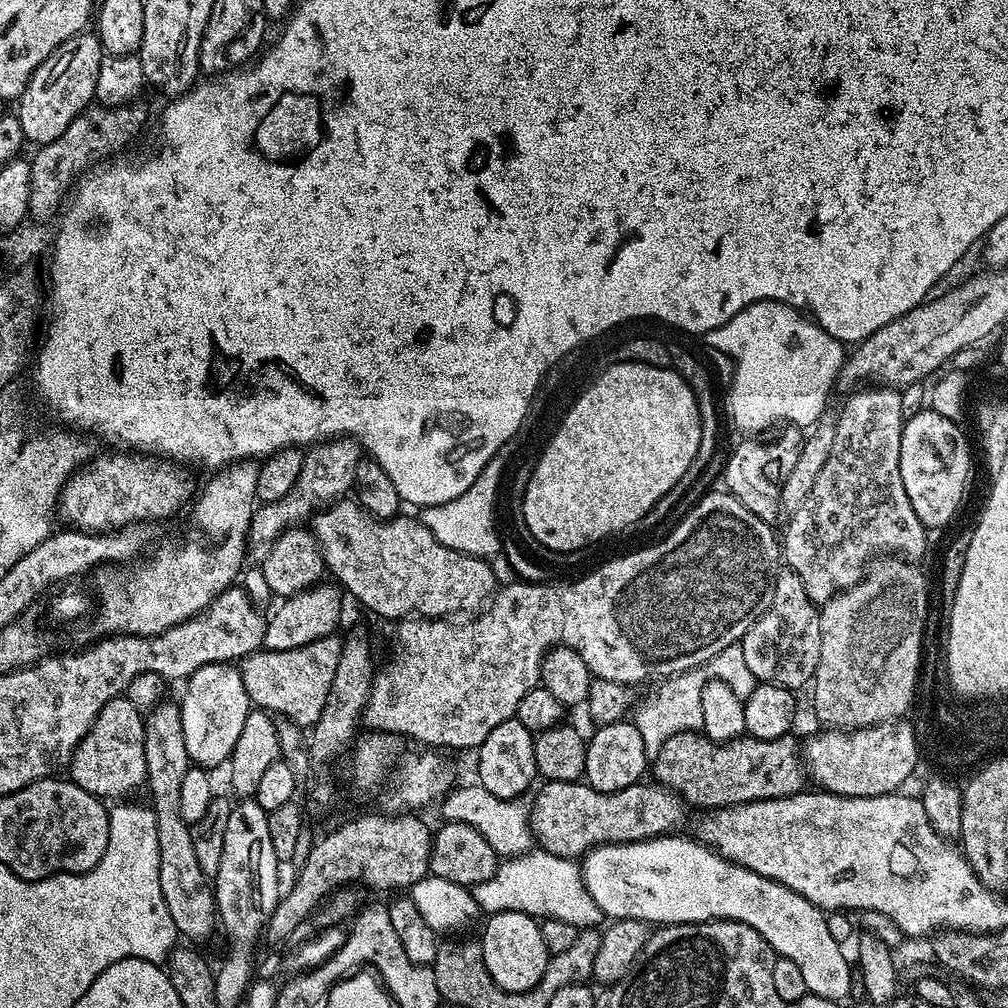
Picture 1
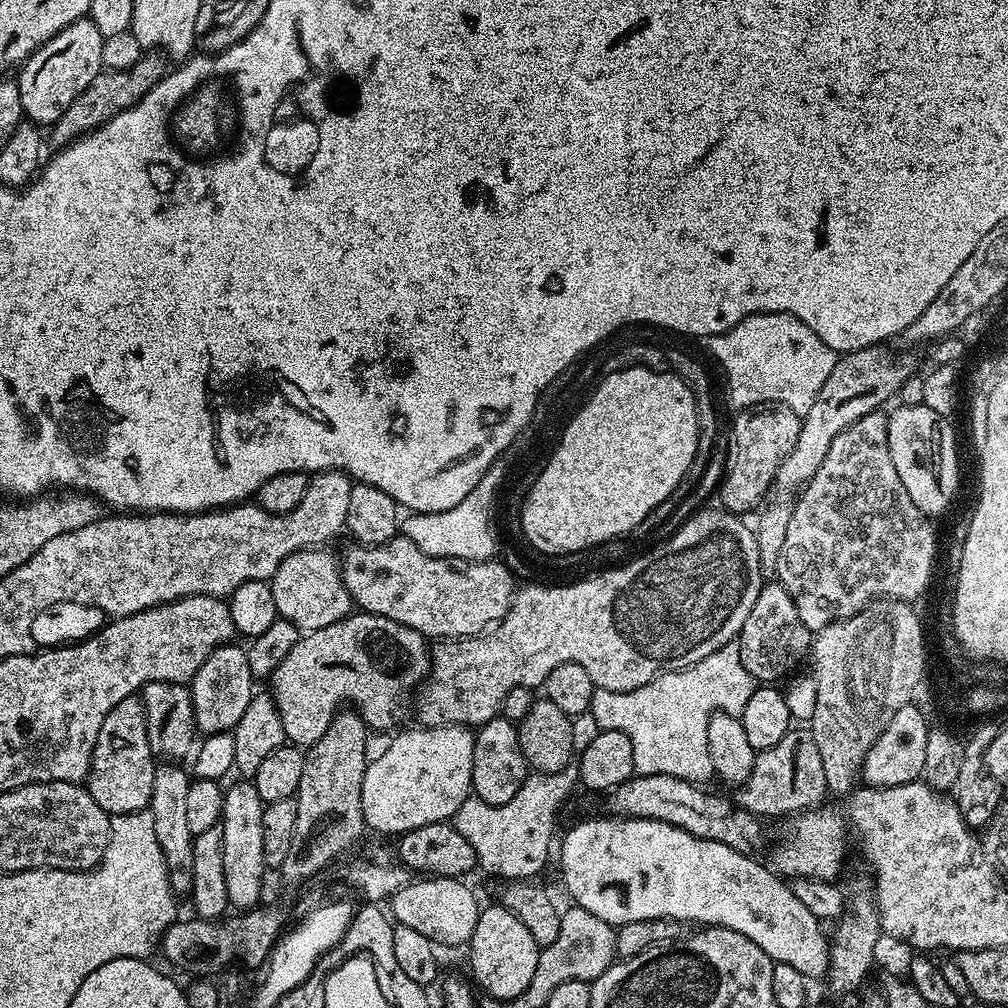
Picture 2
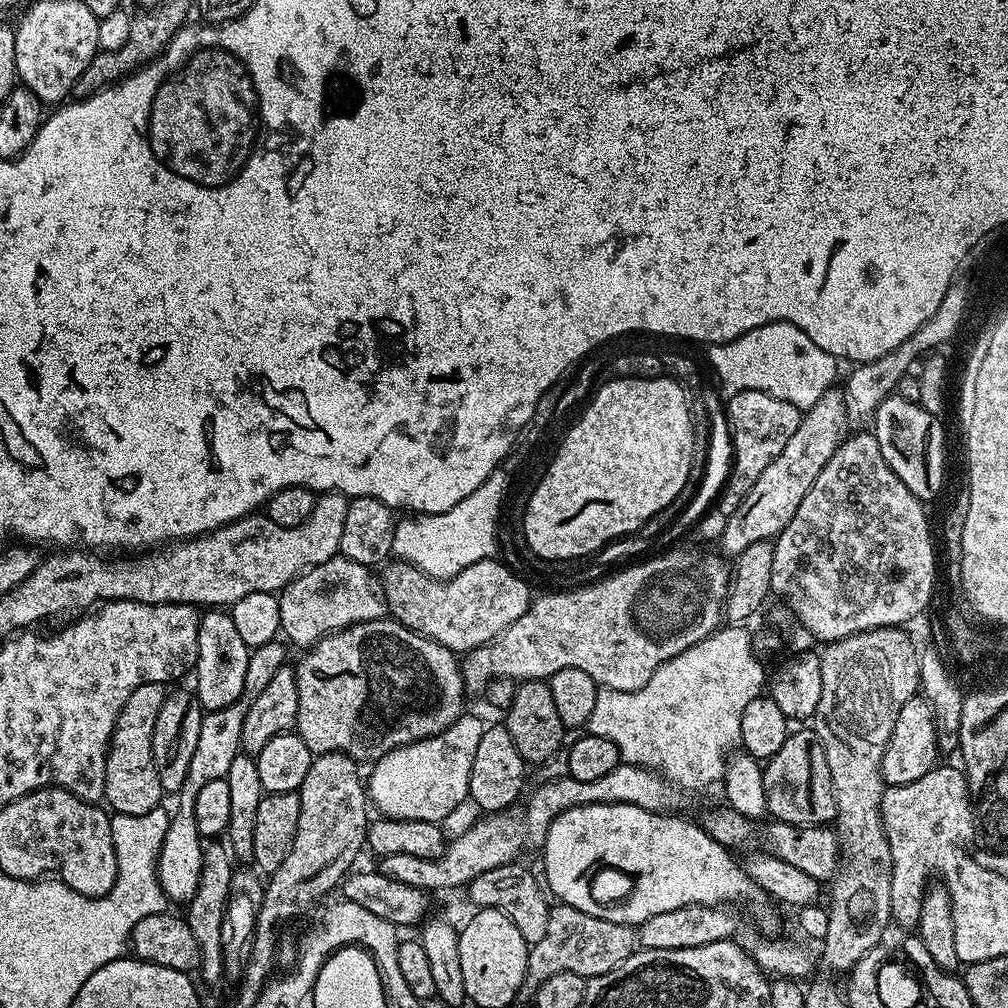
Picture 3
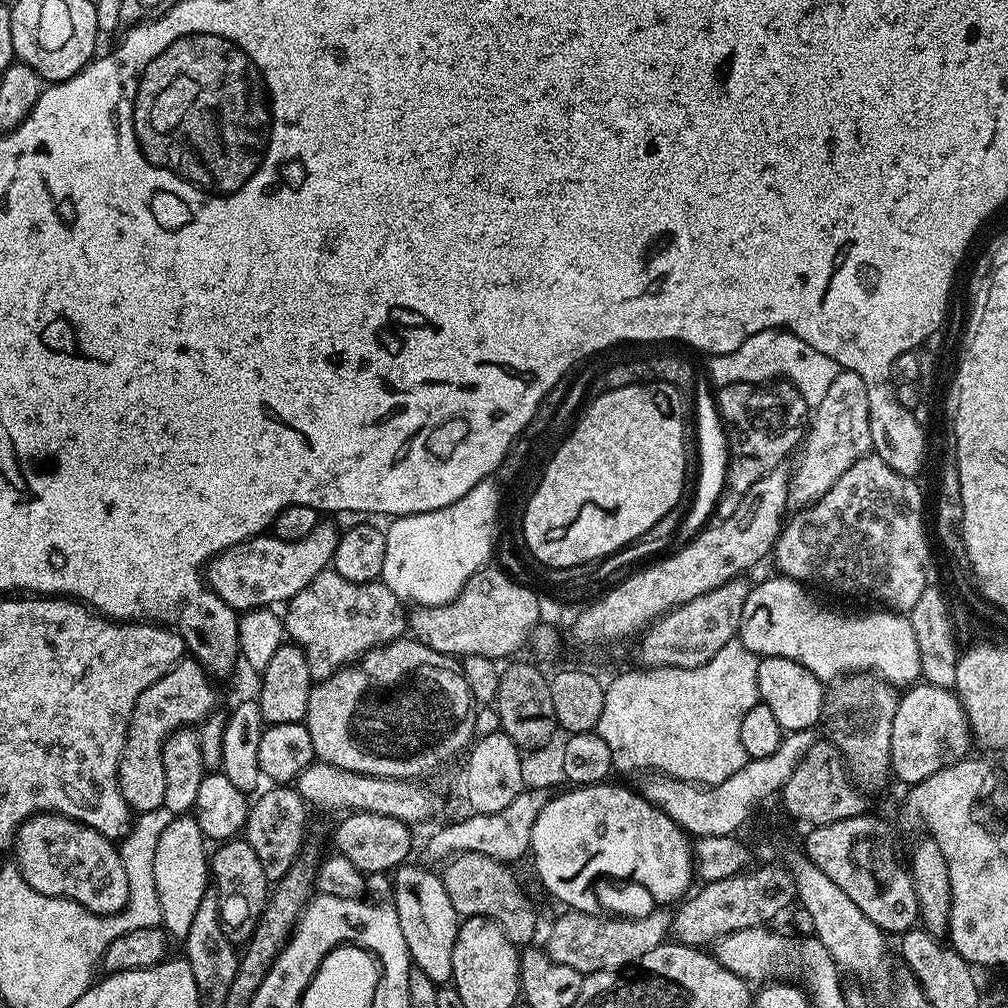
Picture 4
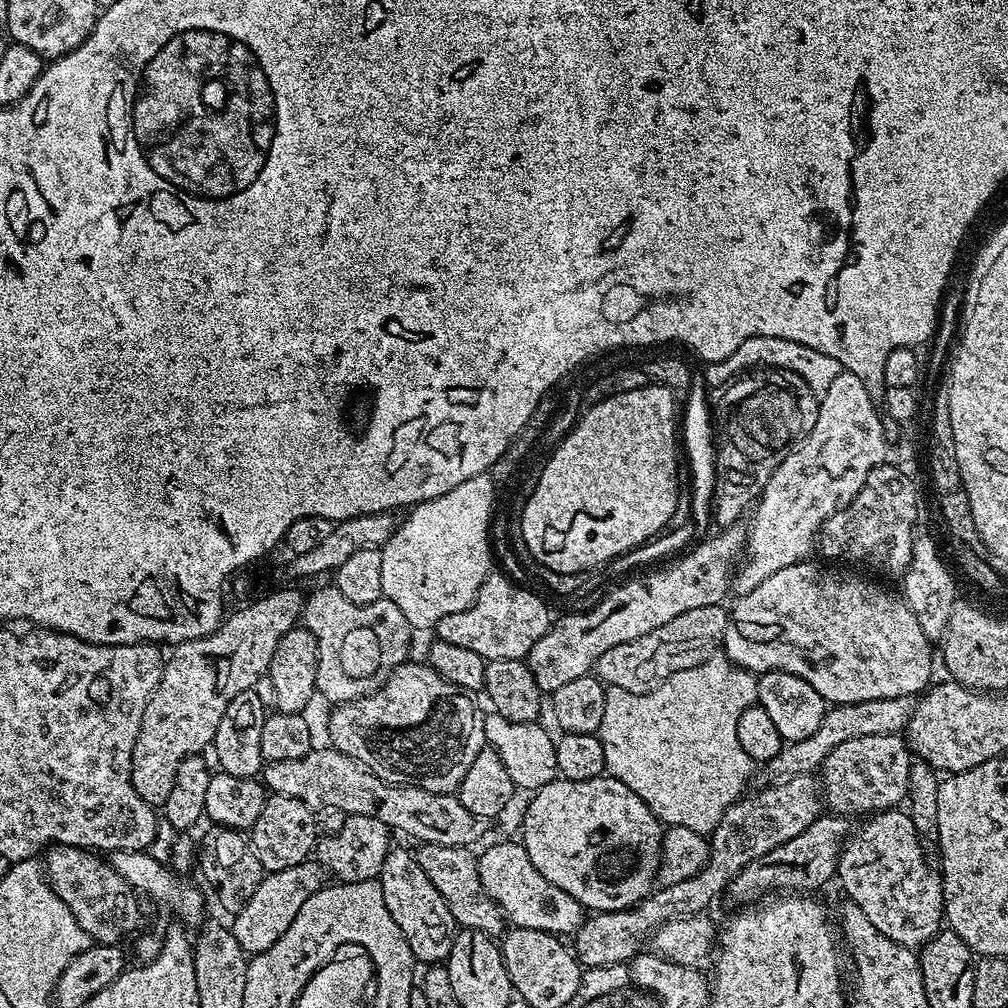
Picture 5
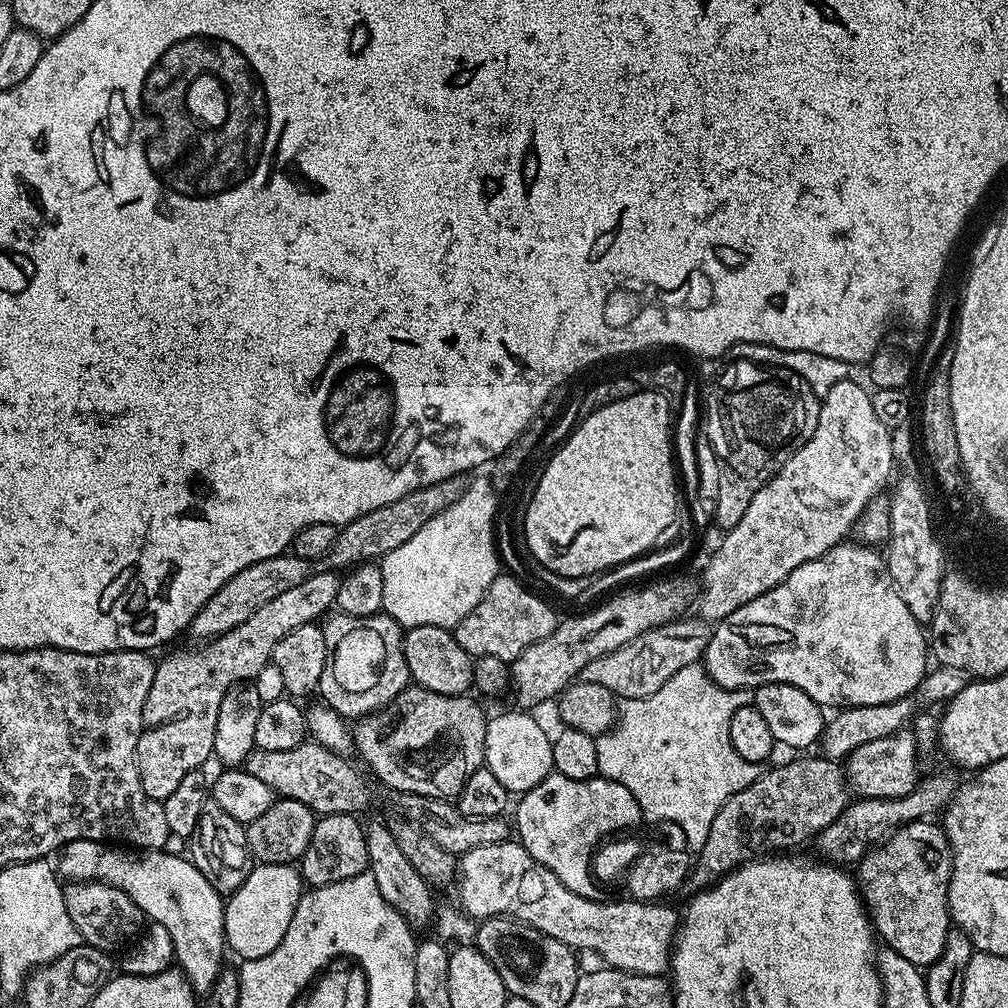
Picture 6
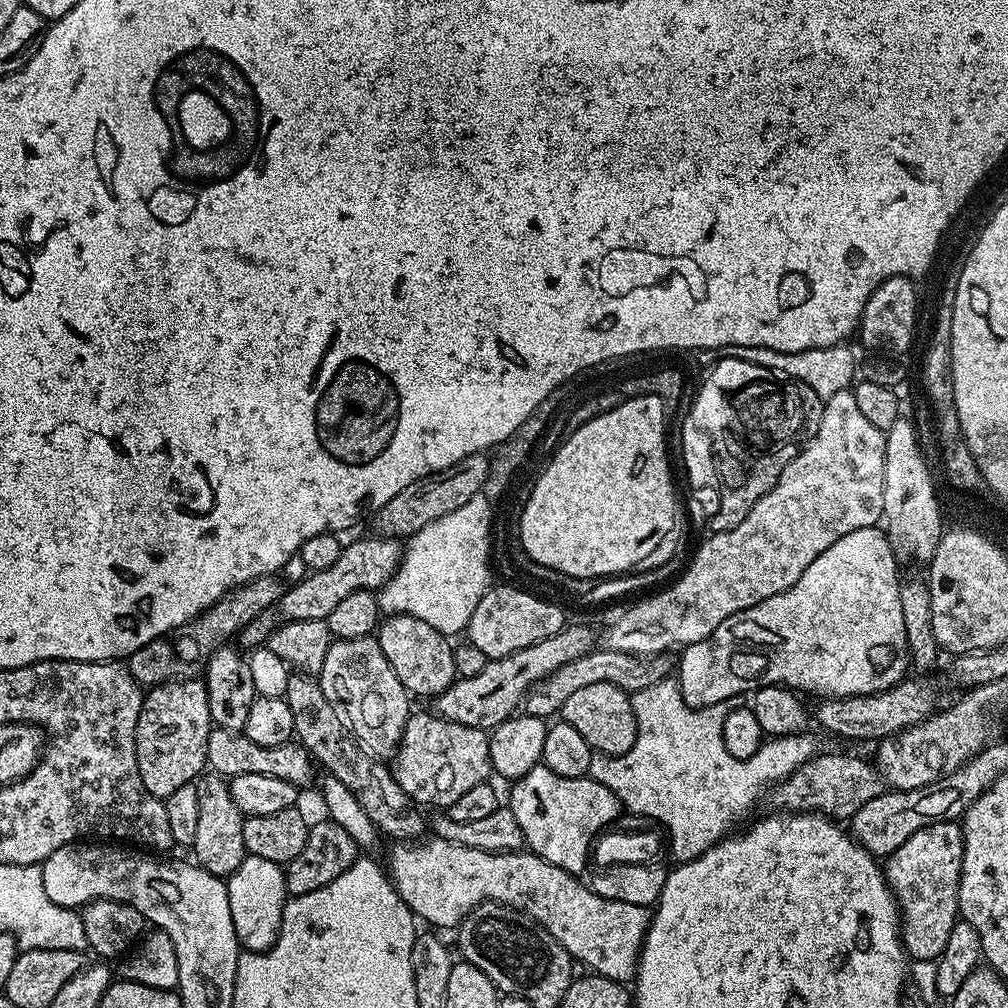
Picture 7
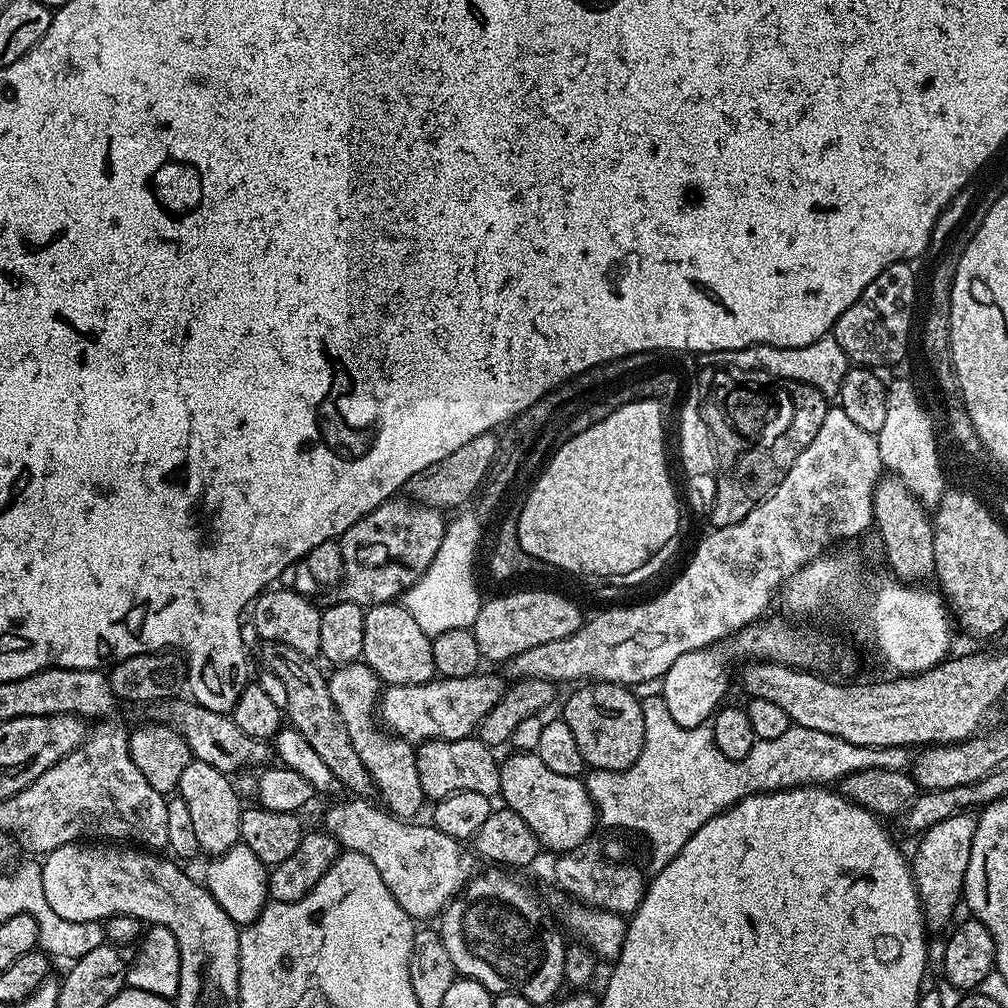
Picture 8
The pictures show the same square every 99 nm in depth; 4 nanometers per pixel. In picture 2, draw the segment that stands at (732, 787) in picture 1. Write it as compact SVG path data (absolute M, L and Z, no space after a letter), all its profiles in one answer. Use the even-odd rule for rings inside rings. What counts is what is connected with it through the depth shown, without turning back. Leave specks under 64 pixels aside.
M793 726L775 746L770 746L765 752L756 753L756 761L750 770L750 778L735 789L734 799L741 808L752 812L755 816L780 816L787 818L798 812L810 812L813 808L821 807L825 803L824 796L829 795L826 786L826 774L822 766L822 754L818 754L818 742L814 742L811 731L804 726Z

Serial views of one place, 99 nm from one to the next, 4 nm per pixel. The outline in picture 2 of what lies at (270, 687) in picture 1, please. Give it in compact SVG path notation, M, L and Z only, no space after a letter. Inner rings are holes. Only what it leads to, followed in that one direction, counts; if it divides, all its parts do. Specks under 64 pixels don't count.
M356 610L322 630L301 635L294 650L273 670L270 695L280 711L287 743L310 746L326 734L347 700L369 729L402 723L408 716L404 703L427 680L431 666L429 641L418 630Z

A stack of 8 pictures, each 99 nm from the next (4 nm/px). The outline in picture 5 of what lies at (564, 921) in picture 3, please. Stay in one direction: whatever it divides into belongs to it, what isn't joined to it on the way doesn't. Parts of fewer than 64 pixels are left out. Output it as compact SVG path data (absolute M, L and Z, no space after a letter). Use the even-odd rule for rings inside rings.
M815 775L793 776L781 779L773 788L764 788L761 792L745 795L735 804L725 810L722 818L717 822L716 829L710 834L708 845L708 861L706 866L694 876L686 878L686 882L674 882L657 887L649 896L641 900L635 908L626 912L597 912L585 919L584 925L574 933L574 955L585 969L605 968L611 964L627 964L633 956L645 947L646 941L652 933L657 932L666 922L674 922L678 918L687 916L699 916L709 911L708 907L715 902L716 898L722 896L727 889L728 883L732 881L743 868L750 866L758 858L770 854L774 846L782 846L782 842L790 842L790 838L798 838L810 822L822 812L822 792L818 787Z

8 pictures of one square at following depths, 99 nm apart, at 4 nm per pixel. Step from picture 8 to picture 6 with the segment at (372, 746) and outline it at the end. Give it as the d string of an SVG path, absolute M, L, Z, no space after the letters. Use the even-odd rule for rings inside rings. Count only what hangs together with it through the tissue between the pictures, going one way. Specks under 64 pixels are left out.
M336 610L323 621L326 638L326 666L318 689L323 703L345 718L359 718L381 708L409 687L410 677L404 658L404 632L394 618L377 614L352 617Z

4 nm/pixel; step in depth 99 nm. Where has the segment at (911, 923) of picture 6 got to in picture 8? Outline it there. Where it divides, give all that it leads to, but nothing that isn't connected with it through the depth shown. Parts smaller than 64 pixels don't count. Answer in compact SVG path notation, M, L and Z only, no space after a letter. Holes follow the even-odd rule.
M971 811L955 812L950 818L930 826L919 837L916 860L914 856L914 875L916 892L920 895L920 906L924 910L924 922L929 929L947 929L953 923L956 902L959 903L964 890L966 866L970 866L975 829L976 816Z

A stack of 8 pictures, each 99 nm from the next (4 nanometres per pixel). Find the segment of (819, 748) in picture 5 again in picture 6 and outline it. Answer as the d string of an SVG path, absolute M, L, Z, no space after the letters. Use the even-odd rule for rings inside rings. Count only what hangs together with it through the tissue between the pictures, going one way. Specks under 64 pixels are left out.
M936 666L928 670L921 680L920 687L911 695L902 697L900 700L886 702L885 705L854 705L852 707L841 707L836 717L825 723L822 735L823 755L830 760L843 761L858 746L866 746L866 742L874 742L878 738L886 738L890 734L899 732L909 727L910 721L918 712L914 700L922 704L920 706L932 706L928 704L940 704L954 699L963 688L970 683L967 672L958 670L954 666Z

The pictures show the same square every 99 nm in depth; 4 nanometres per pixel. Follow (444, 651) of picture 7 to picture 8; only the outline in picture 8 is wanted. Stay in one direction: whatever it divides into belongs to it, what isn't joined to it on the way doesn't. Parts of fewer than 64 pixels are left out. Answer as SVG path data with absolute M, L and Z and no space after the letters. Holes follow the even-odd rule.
M403 603L373 604L365 611L365 630L362 637L362 660L374 670L385 685L424 684L437 675L434 666L433 637L424 633L414 622Z

